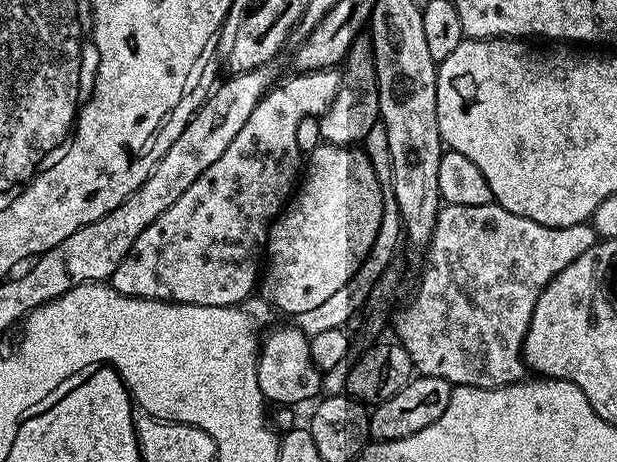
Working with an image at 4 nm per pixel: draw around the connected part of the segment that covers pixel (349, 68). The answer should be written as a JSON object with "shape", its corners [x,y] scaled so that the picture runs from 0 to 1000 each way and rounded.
{"shape":[[[580,84],[553,141],[553,180],[536,227],[517,253],[519,292],[525,307],[546,316],[571,316],[590,307],[592,294],[616,260],[613,245],[613,184],[608,167],[603,100],[596,87]]]}

